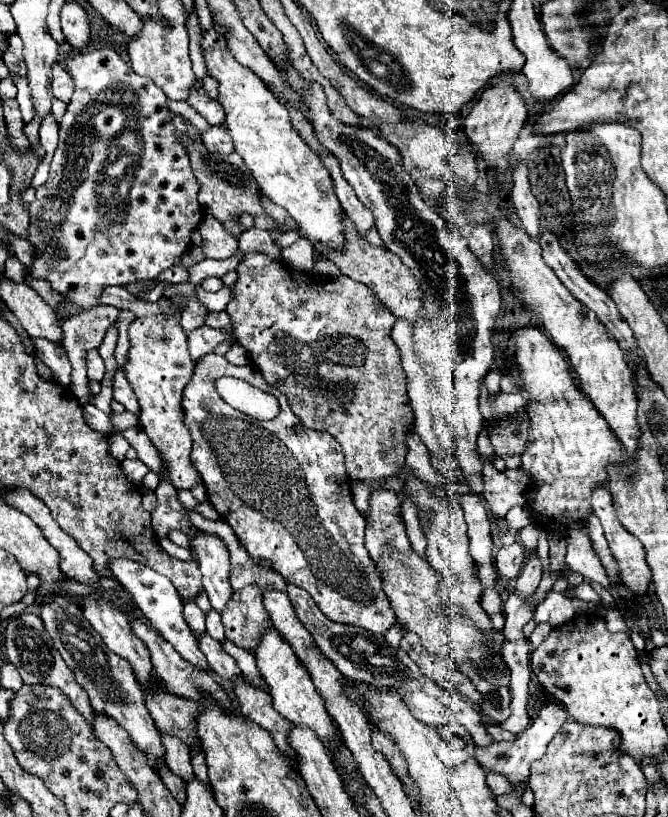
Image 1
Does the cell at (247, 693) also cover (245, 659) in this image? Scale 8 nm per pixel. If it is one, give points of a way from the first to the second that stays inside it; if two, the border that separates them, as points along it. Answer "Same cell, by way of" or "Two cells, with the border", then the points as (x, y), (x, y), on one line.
Two cells, with the border (240, 672), (242, 674), (245, 674), (246, 678), (249, 678), (251, 680), (251, 683), (254, 683), (256, 686), (259, 686), (259, 688), (268, 690)

